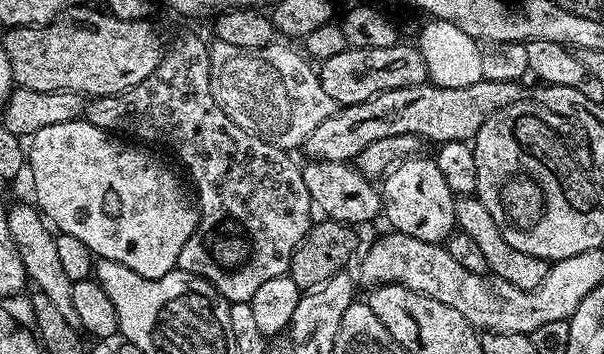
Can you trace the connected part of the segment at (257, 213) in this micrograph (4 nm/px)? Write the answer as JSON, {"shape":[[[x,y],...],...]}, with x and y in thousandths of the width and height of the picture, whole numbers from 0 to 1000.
{"shape":[[[301,105],[288,141],[268,164],[265,189],[225,246],[194,274],[159,274],[144,294],[141,339],[177,370],[195,364],[217,390],[255,398],[263,387],[278,418],[308,463],[321,508],[325,568],[331,582],[328,647],[305,686],[293,757],[306,771],[334,782],[376,850],[412,850],[424,819],[444,788],[475,780],[483,720],[517,633],[517,582],[510,528],[503,528],[503,494],[495,458],[487,458],[478,429],[445,410],[424,379],[404,370],[358,291],[348,243],[348,127],[328,105]]]}

